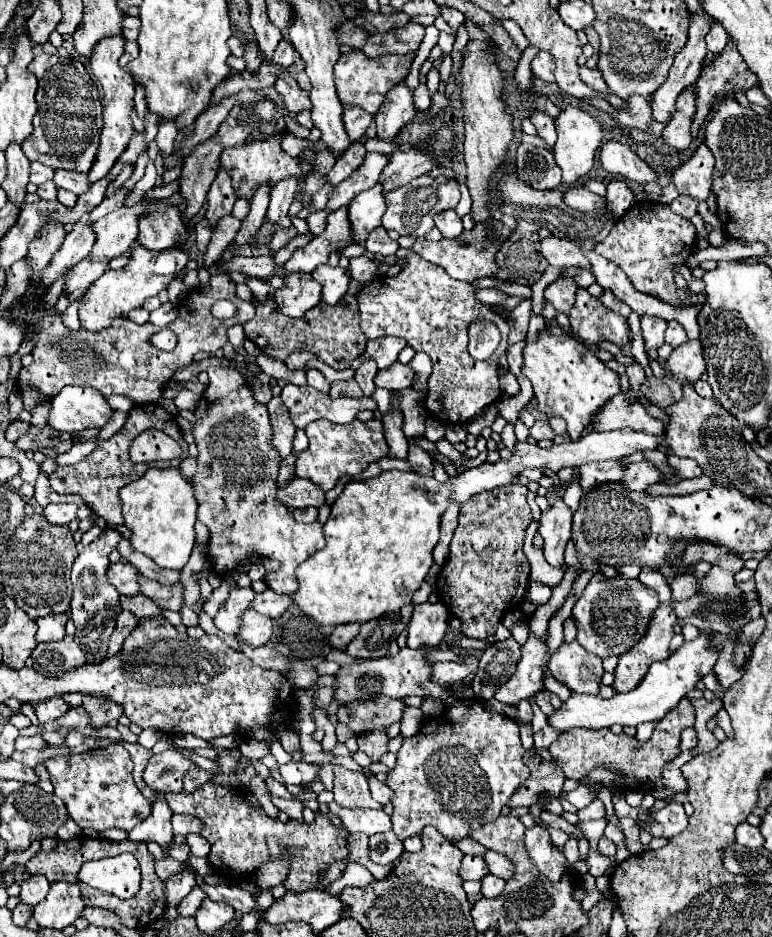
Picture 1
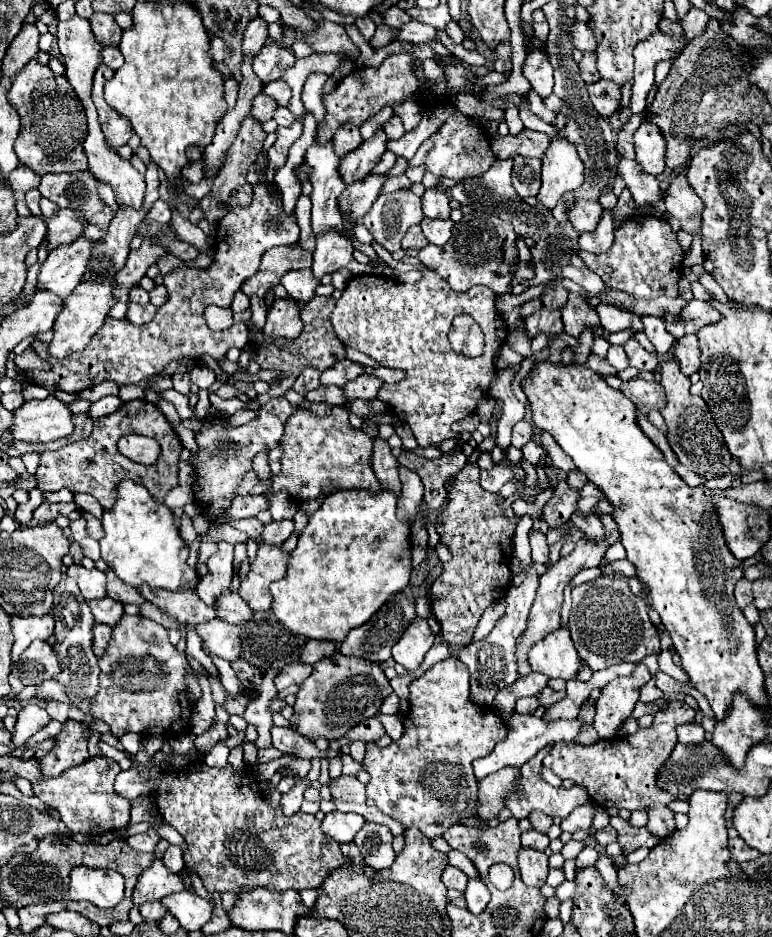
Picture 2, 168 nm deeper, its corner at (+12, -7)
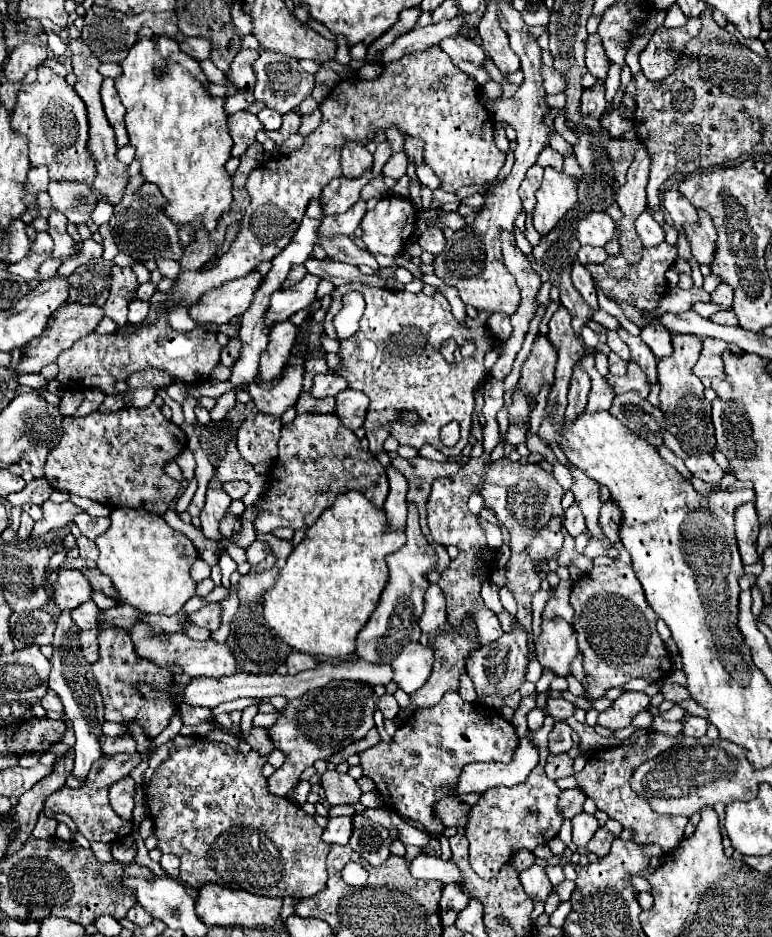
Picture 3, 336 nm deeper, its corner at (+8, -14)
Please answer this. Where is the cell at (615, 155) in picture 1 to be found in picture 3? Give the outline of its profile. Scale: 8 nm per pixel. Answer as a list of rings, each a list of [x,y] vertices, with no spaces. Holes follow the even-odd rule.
[[[678,189],[666,191],[662,203],[664,203],[664,211],[676,223],[676,227],[698,223],[698,211],[696,211],[696,207],[692,207],[692,203],[688,203],[688,199],[684,199]]]

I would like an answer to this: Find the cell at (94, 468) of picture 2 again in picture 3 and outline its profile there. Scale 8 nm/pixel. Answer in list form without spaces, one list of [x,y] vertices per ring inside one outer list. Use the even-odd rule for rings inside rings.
[[[154,403],[144,409],[124,407],[112,413],[64,417],[62,429],[64,435],[44,465],[44,475],[54,489],[76,493],[110,507],[140,507],[156,515],[168,511],[180,483],[164,473],[164,465],[176,459],[186,447],[186,435],[176,427],[174,437],[170,433],[170,421]]]

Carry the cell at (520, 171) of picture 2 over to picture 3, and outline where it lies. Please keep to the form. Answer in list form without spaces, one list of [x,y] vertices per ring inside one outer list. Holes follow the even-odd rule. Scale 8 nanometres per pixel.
[[[532,165],[532,167],[528,169],[528,173],[526,173],[526,179],[524,179],[522,185],[520,185],[522,207],[524,207],[524,211],[526,211],[528,215],[530,215],[530,211],[532,211],[534,205],[536,205],[534,193],[538,191],[538,187],[540,187],[540,183],[542,183],[542,173],[544,173],[544,169],[540,169],[538,165]]]

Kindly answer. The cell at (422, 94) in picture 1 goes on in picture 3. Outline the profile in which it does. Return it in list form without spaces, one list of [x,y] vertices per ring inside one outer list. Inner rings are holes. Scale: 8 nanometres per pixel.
[[[380,143],[378,149],[376,149],[376,153],[374,153],[374,165],[372,165],[373,178],[378,177],[382,173],[382,167],[390,159],[390,155],[392,155],[390,145],[388,143]]]

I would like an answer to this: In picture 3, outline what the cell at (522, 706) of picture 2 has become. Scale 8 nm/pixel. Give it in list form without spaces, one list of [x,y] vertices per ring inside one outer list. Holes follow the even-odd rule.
[[[550,697],[548,699],[548,711],[550,711],[550,715],[554,717],[554,719],[566,719],[566,717],[570,717],[570,715],[574,715],[574,705],[570,703],[570,701],[566,701],[566,699],[554,699],[554,697]]]

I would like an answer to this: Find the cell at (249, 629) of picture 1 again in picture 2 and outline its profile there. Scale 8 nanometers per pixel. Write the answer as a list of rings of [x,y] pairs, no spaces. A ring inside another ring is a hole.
[[[214,618],[208,624],[198,624],[194,628],[200,634],[204,646],[210,652],[214,652],[216,656],[220,656],[228,662],[240,658],[240,654],[242,654],[240,626],[234,626],[234,624],[228,624],[226,620]]]

